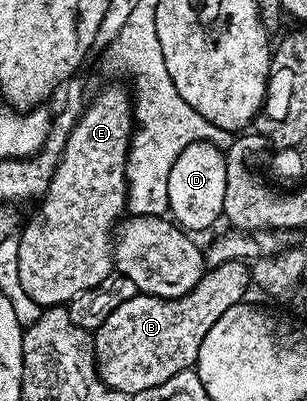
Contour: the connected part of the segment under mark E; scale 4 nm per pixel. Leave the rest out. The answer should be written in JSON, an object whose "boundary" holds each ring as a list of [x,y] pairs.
{"boundary":[[[106,87],[94,100],[89,100],[88,106],[83,110],[82,115],[75,123],[75,127],[71,131],[71,135],[64,145],[62,156],[59,163],[55,167],[55,173],[51,177],[44,198],[38,204],[38,212],[31,217],[26,223],[26,228],[17,236],[19,241],[19,275],[20,283],[24,287],[25,293],[32,301],[36,302],[43,309],[47,307],[61,307],[69,304],[71,299],[75,299],[80,293],[84,293],[88,289],[92,289],[108,278],[114,271],[114,241],[116,228],[123,218],[124,212],[127,210],[126,197],[128,188],[126,186],[126,158],[130,152],[130,133],[134,130],[134,116],[132,114],[132,95],[129,90],[126,91],[122,87]]]}

